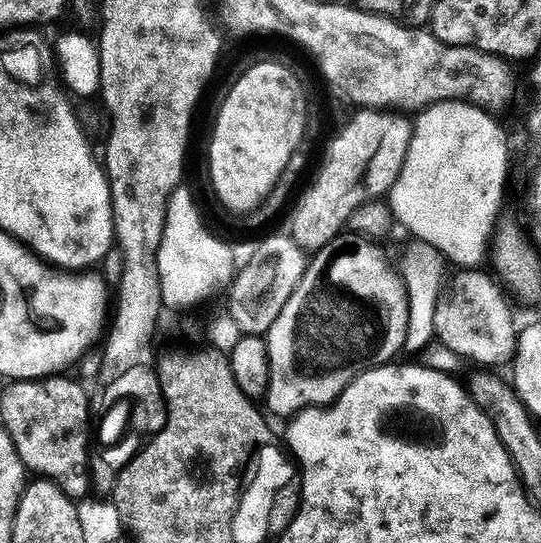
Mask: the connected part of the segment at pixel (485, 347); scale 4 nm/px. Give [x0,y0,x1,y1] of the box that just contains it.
[434,267,519,367]

